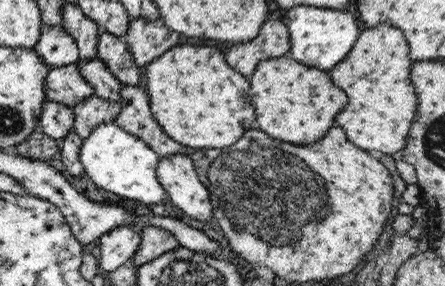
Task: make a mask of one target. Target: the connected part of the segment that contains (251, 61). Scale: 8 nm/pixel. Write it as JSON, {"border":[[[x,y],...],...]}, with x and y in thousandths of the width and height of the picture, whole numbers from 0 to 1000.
{"border":[[[625,66],[598,70],[584,91],[580,126],[517,161],[503,203],[512,231],[560,273],[584,210],[643,196],[649,161],[645,91]]]}

